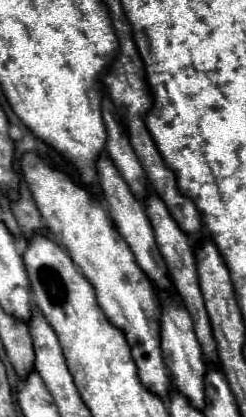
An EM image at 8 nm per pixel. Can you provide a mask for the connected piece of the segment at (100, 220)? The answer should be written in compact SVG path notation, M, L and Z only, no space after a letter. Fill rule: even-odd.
M26 152L20 160L20 170L52 238L68 250L74 264L90 280L106 318L126 334L142 384L158 396L166 396L172 386L160 350L160 302L156 298L154 284L142 268L138 268L134 254L110 222L108 212L86 186L48 164L42 156L38 156L38 152Z

